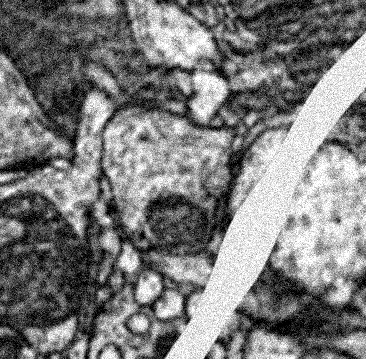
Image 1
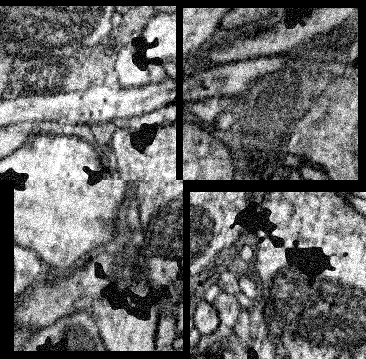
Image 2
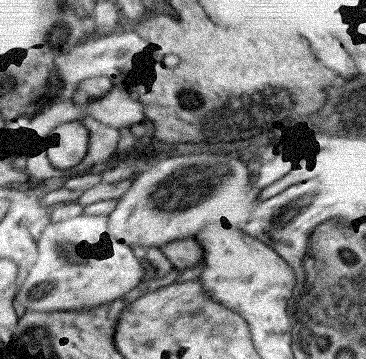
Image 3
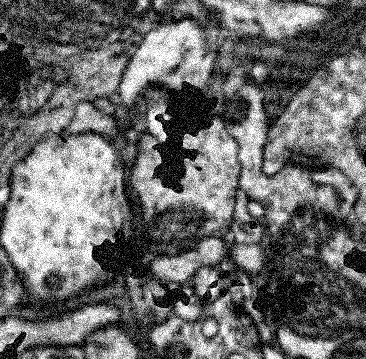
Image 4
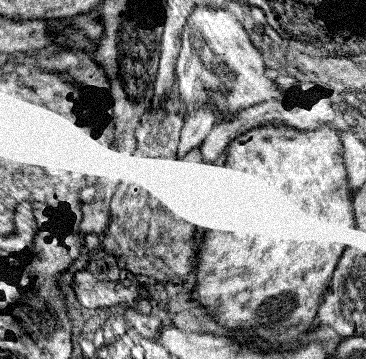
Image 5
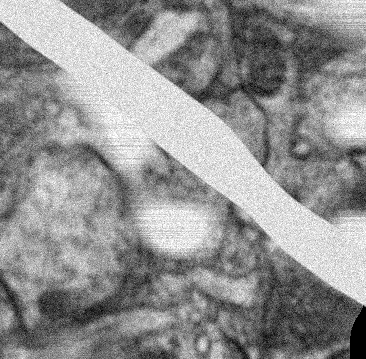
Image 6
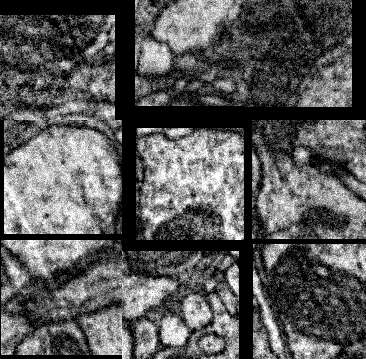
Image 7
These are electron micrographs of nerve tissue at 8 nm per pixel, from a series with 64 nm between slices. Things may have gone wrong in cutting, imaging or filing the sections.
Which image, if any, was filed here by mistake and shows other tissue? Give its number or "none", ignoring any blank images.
3

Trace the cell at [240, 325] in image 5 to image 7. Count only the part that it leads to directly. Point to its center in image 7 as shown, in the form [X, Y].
[57, 198]

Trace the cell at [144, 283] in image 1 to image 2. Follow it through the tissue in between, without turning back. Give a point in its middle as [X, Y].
[206, 317]

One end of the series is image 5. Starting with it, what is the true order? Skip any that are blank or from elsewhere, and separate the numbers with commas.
5, 6, 4, 1, 7, 2

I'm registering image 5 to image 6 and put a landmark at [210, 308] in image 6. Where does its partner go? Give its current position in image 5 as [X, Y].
[130, 317]

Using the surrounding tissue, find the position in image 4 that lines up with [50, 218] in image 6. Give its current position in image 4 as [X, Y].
[61, 201]

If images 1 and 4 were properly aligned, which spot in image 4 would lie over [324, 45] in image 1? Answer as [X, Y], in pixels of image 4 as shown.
[34, 48]

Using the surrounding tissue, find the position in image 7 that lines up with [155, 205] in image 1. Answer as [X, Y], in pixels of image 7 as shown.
[213, 222]

